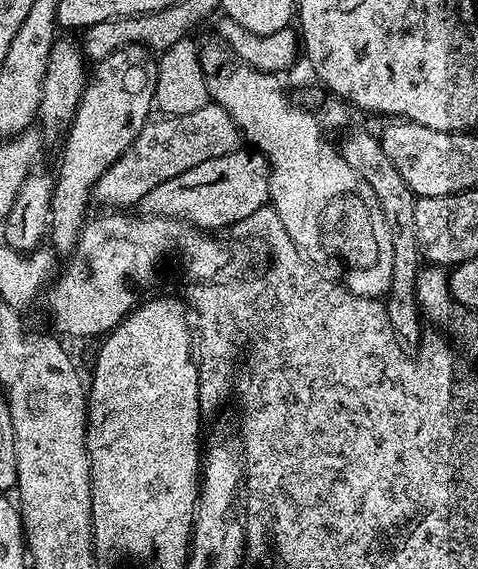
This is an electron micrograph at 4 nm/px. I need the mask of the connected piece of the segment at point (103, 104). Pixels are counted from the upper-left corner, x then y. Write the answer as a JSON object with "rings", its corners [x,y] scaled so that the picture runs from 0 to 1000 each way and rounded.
{"rings":[[[270,77],[266,84],[232,91],[226,102],[203,107],[186,128],[163,192],[155,195],[155,207],[142,218],[146,234],[138,239],[138,262],[130,267],[121,316],[117,309],[109,323],[100,429],[107,429],[103,434],[115,445],[121,441],[144,446],[155,441],[155,434],[163,431],[163,413],[172,408],[172,395],[182,392],[180,362],[184,355],[190,357],[192,339],[205,316],[276,257],[278,246],[316,209],[314,190],[318,197],[324,188],[322,160],[331,142],[331,116],[324,100],[314,98],[320,98],[316,86],[299,84],[295,77]]]}

